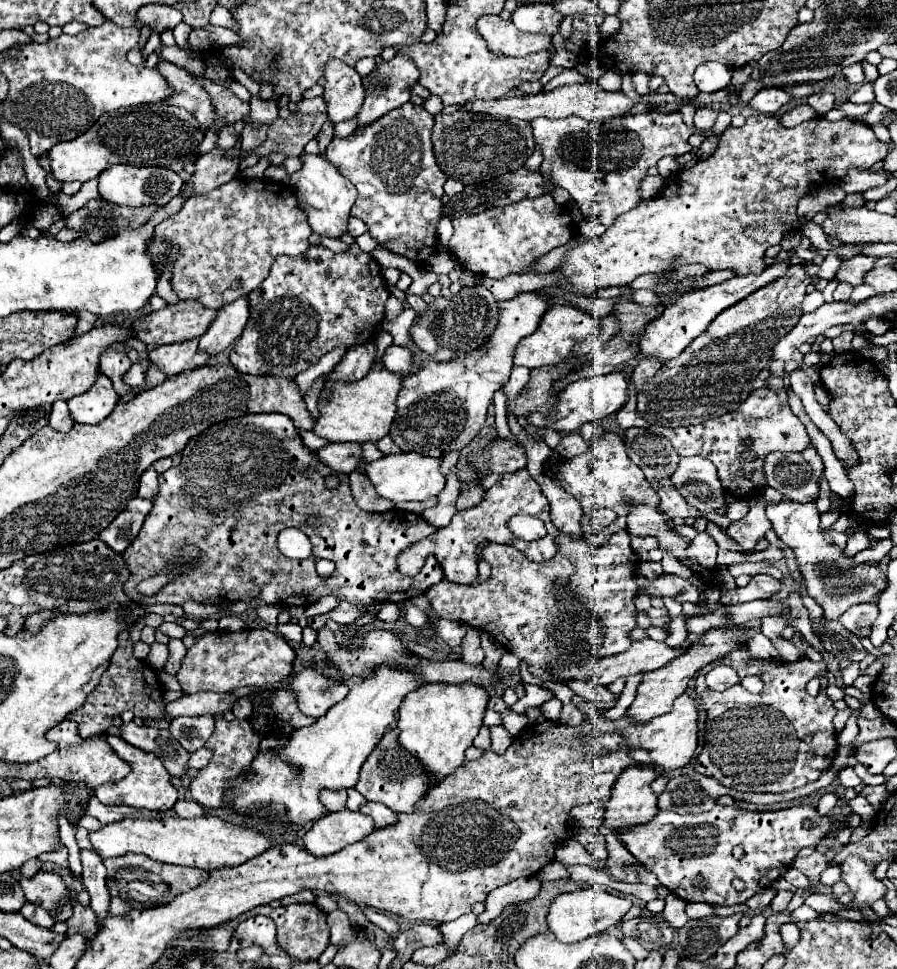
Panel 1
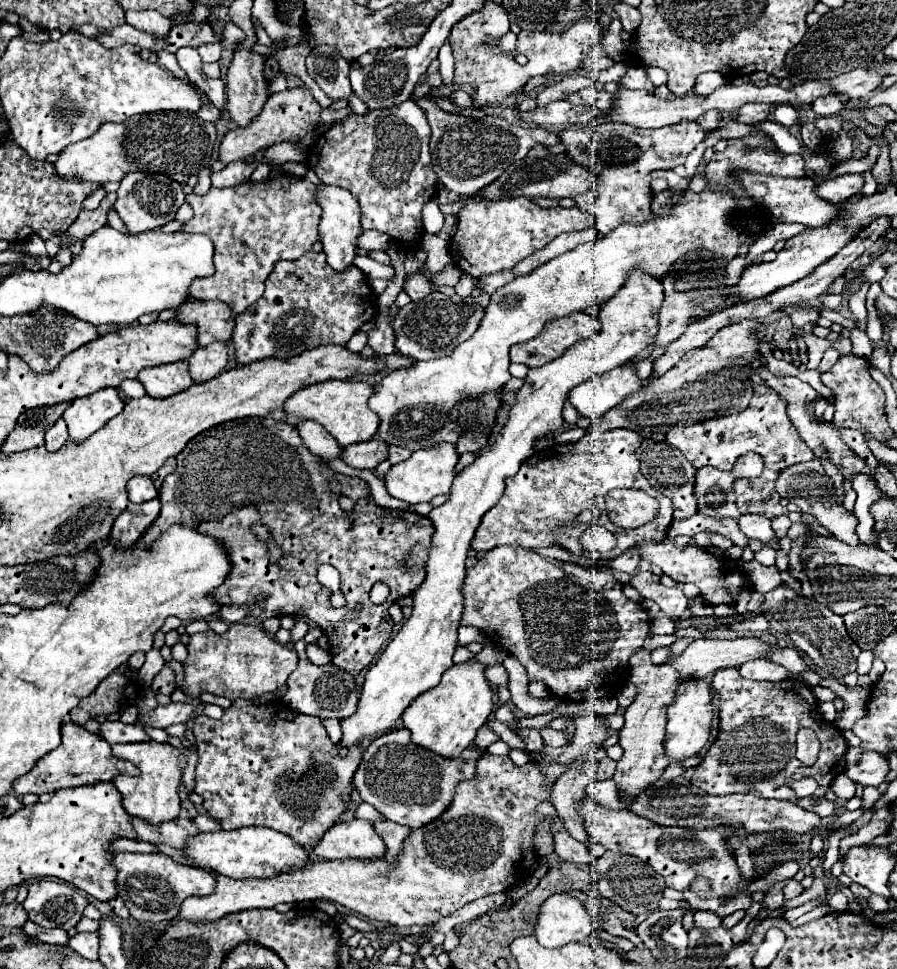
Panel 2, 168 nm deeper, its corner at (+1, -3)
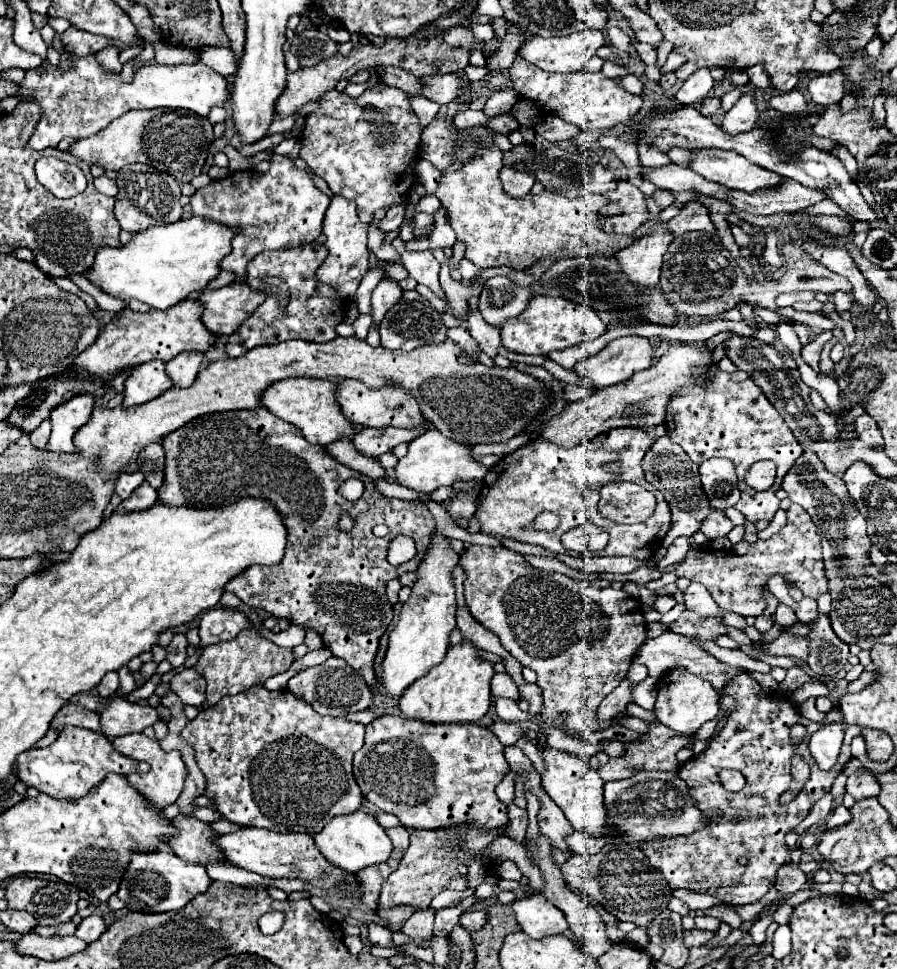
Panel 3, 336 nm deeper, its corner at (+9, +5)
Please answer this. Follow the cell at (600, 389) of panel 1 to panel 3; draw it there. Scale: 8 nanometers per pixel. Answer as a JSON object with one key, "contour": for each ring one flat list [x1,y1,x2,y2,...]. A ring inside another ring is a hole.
{"contour":[[624,336,612,340,598,354,582,360,576,370,596,384,596,390,628,380,632,374,650,368,652,344,642,336]]}

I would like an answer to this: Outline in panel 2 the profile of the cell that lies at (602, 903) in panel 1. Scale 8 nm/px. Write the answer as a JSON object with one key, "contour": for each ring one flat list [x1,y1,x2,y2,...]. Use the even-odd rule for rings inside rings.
{"contour":[[570,894,550,896,538,914,534,936,546,948,558,948,570,942,586,940,606,920,606,914,590,914,582,900]]}

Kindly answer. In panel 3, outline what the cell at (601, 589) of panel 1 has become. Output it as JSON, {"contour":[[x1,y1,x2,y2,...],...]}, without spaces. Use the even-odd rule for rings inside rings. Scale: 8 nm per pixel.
{"contour":[[468,546,466,552,464,552,462,558,460,558,460,566,466,570,466,576,468,576,466,582,464,582,464,598,466,598,466,604,468,604,468,608,470,608,470,612,472,612,472,616,474,616,484,628,488,628,490,632,494,632,494,634,500,638,502,646,504,646,522,666,526,666,526,668,530,668,530,670,534,670,534,672,538,674,536,684,542,688,542,696,544,696,544,708,542,708,540,720,542,720,546,726,558,728,558,730,562,730,566,736,580,738,580,734,586,734,586,732,604,732,606,728,620,724,622,718,628,716,628,714,620,714,620,716,616,716,614,720,604,722,604,724,600,724,600,722,596,720,596,712,598,712,600,702,626,678,626,672,628,672,628,668,630,668,630,664,632,664,632,652,636,652,636,650,642,646,642,642,646,640,646,620,644,620,644,616,634,616,634,612,638,610,638,602,636,602,636,600,626,598,624,594,612,590,610,582,606,582,606,580,588,580,588,582,580,582,580,580,568,578,568,576,564,576,564,574,536,570,536,568,532,568,530,564,526,564,526,562,522,560,520,554,516,554,516,552,508,550,508,548]]}

